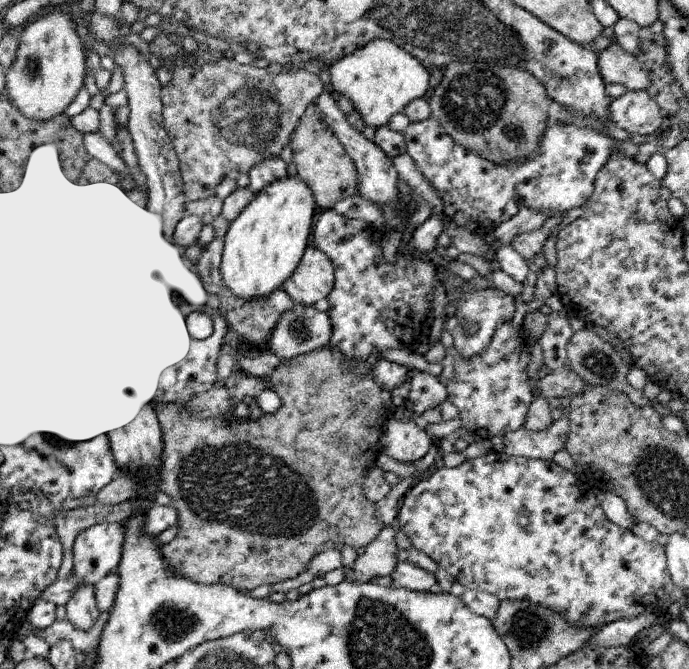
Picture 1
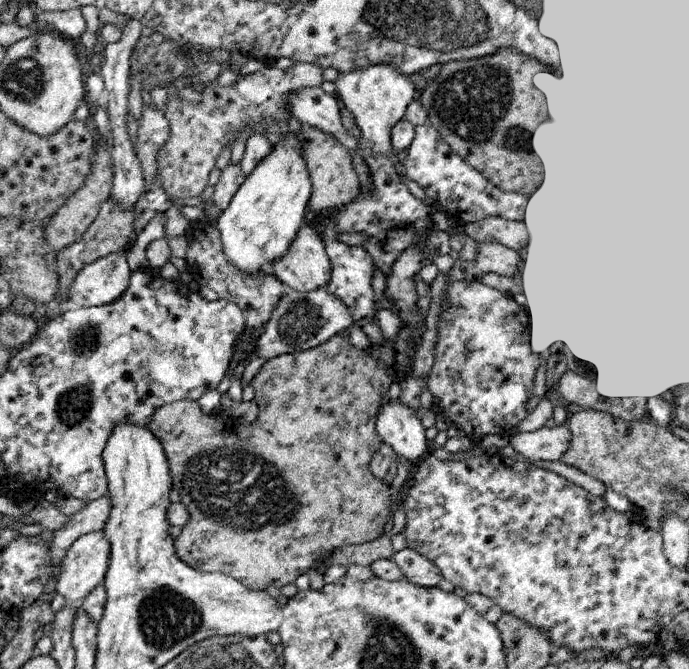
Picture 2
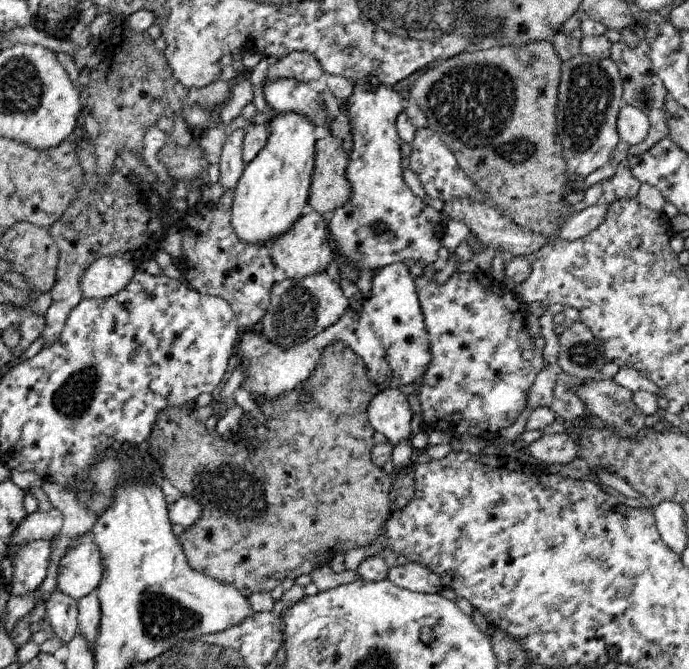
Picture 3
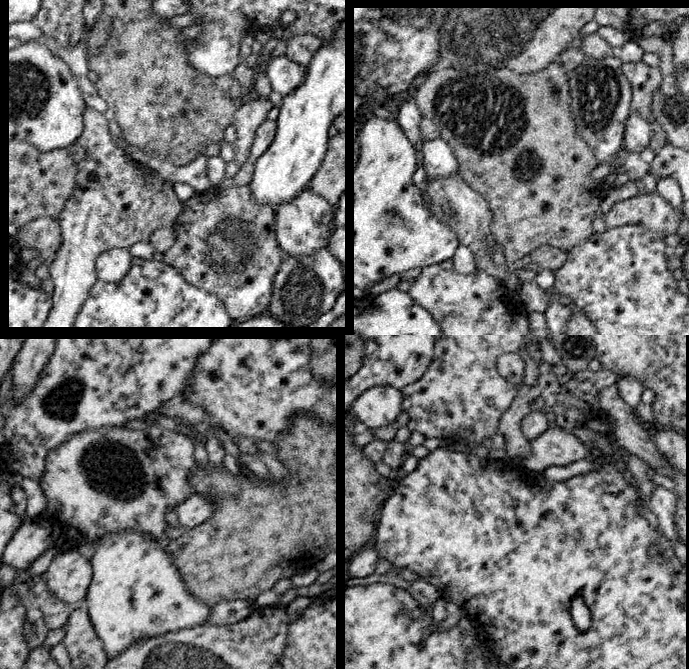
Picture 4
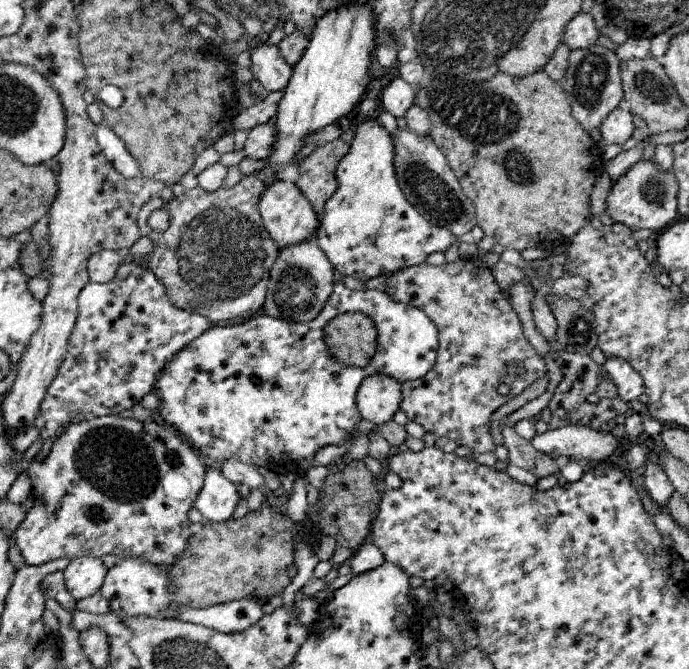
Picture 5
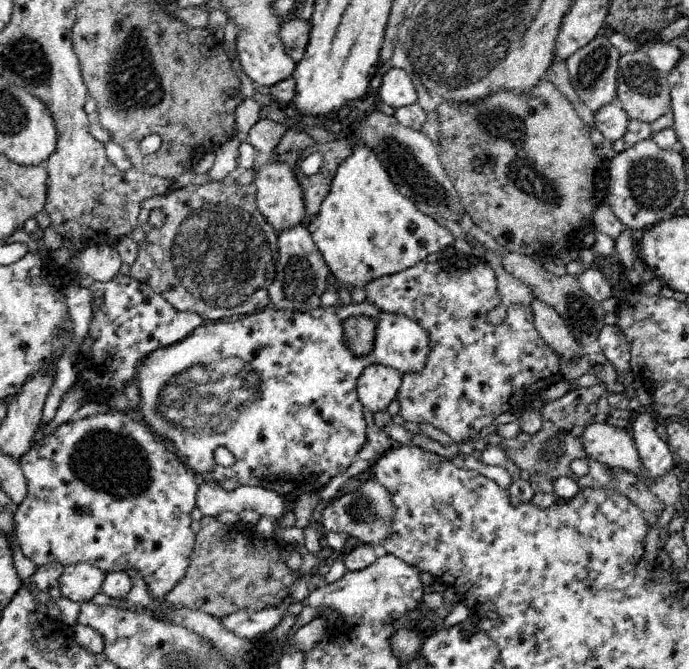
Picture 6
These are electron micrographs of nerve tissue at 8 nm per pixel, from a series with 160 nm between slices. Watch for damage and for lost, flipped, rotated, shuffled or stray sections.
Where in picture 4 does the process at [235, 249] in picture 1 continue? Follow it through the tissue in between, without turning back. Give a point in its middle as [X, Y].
[285, 169]

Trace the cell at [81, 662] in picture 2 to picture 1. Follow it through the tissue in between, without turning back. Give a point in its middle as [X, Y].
[82, 611]

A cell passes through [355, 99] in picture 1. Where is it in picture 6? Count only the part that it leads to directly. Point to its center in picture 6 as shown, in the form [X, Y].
[370, 230]

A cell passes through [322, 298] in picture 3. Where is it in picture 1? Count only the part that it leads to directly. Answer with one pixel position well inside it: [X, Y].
[305, 329]

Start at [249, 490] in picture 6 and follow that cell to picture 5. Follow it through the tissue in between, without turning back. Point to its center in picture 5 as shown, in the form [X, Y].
[218, 499]

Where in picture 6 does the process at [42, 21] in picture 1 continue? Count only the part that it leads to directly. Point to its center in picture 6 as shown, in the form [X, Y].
[17, 124]

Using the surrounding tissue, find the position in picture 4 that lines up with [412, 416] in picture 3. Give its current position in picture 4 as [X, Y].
[409, 416]

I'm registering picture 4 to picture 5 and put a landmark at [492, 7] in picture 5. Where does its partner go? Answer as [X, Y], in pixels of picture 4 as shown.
[501, 15]

